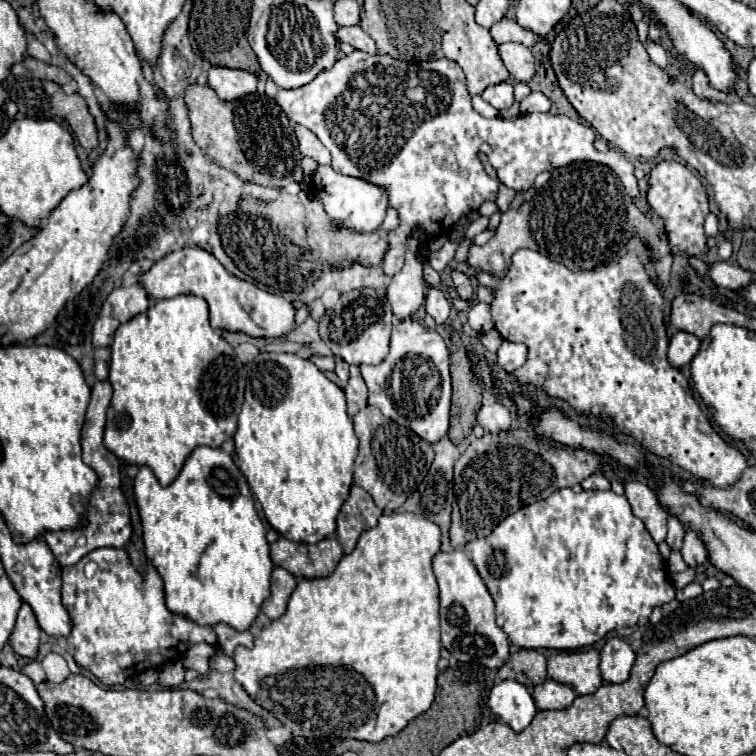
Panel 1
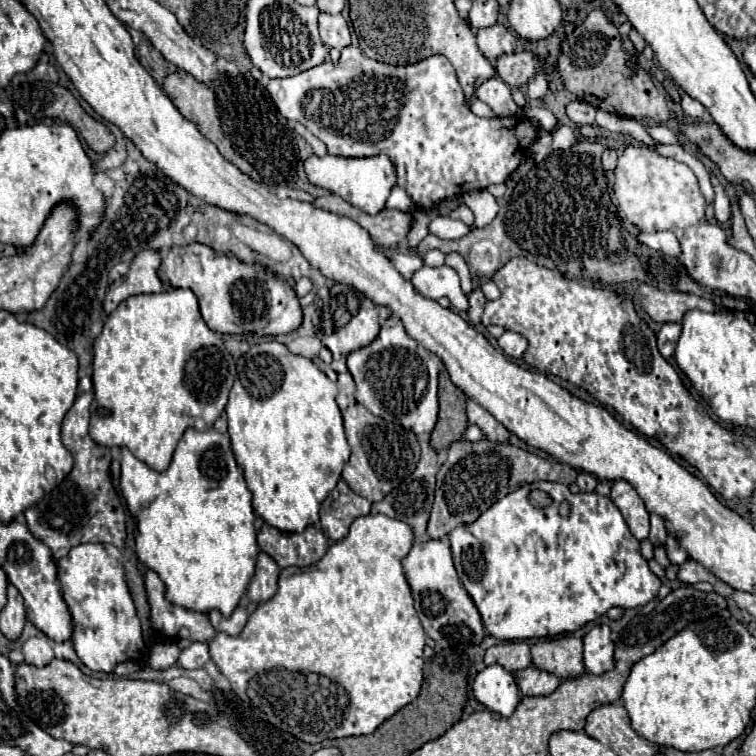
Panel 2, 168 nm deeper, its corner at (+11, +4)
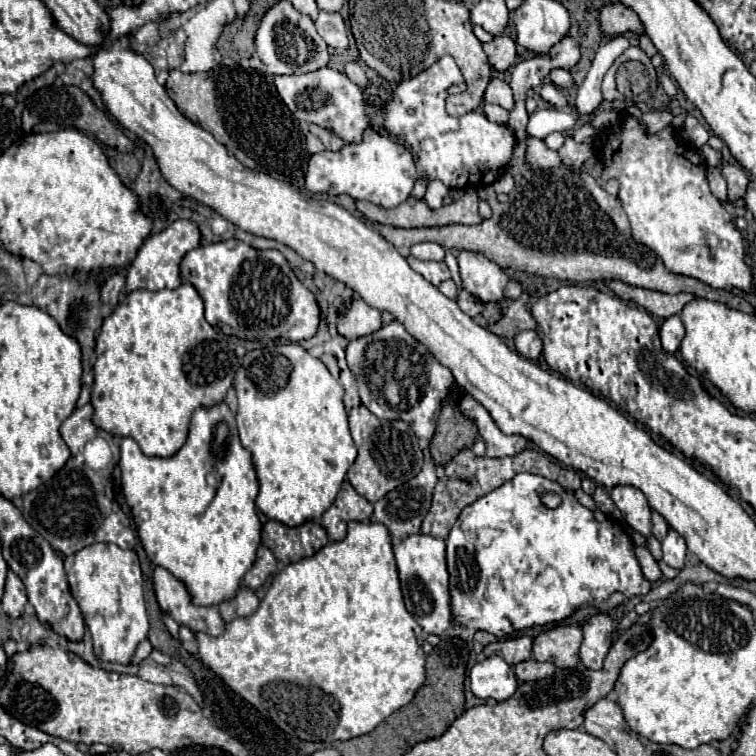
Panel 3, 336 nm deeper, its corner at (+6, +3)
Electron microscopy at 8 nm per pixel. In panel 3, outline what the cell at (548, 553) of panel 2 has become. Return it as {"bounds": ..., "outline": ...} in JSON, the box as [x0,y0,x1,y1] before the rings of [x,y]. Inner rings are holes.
{"bounds":[446,474,652,638],"outline":[[[516,474],[512,480],[504,482],[504,484],[498,486],[498,488],[494,488],[494,492],[488,492],[486,496],[474,500],[474,504],[468,504],[468,506],[460,512],[454,528],[450,530],[450,534],[448,534],[448,538],[446,538],[446,564],[448,564],[448,574],[450,574],[450,584],[448,584],[448,588],[450,588],[450,612],[452,612],[454,624],[464,626],[464,628],[472,628],[472,630],[486,630],[486,632],[494,634],[496,638],[506,638],[508,634],[514,634],[514,632],[518,632],[518,630],[522,630],[522,628],[532,628],[532,626],[544,626],[544,624],[550,624],[550,622],[560,622],[560,620],[564,620],[566,616],[570,616],[576,608],[586,606],[586,604],[598,606],[600,602],[608,600],[612,592],[618,592],[618,590],[624,592],[624,594],[630,598],[630,596],[646,594],[646,592],[652,588],[650,582],[642,576],[640,564],[638,564],[638,560],[636,560],[636,556],[634,556],[634,542],[632,542],[632,538],[626,534],[626,530],[624,530],[618,522],[612,522],[612,520],[608,520],[608,518],[606,518],[606,520],[596,520],[594,512],[588,510],[588,508],[584,508],[584,506],[574,498],[572,492],[566,492],[558,482],[546,480],[546,478],[536,476],[536,474]],[[546,492],[556,492],[556,494],[560,494],[560,496],[562,496],[562,504],[560,504],[558,508],[548,508],[548,506],[544,506],[540,498],[542,498],[542,494],[546,494]]]}

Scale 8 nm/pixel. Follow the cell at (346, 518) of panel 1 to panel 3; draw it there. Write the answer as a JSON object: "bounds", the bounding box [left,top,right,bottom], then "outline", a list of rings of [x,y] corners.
{"bounds":[322,480,372,540],"outline":[[[344,480],[334,504],[322,514],[322,526],[326,528],[330,540],[342,540],[346,536],[346,524],[350,520],[368,522],[370,516],[372,504],[362,498],[348,480]]]}

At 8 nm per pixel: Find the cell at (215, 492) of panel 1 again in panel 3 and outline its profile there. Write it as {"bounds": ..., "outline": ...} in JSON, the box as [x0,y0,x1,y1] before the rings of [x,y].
{"bounds":[120,402,260,606],"outline":[[[218,402],[210,408],[198,408],[194,414],[192,414],[192,422],[190,422],[190,434],[188,434],[188,440],[186,444],[170,458],[158,458],[158,456],[146,456],[142,454],[142,450],[138,448],[136,440],[126,436],[122,438],[120,442],[120,470],[122,470],[122,490],[124,490],[124,496],[126,496],[126,502],[130,506],[130,512],[134,516],[134,522],[136,522],[136,532],[140,536],[140,542],[148,554],[148,558],[170,570],[174,576],[178,576],[178,580],[182,580],[186,586],[188,586],[188,592],[192,594],[192,600],[194,604],[198,606],[212,606],[212,604],[220,604],[222,600],[230,600],[236,590],[240,588],[240,580],[242,576],[252,568],[254,564],[254,558],[256,558],[256,550],[260,546],[260,520],[256,516],[256,496],[258,496],[258,476],[256,476],[256,468],[254,468],[254,462],[252,462],[252,454],[240,444],[240,438],[238,438],[238,430],[236,430],[236,418],[234,414],[230,412],[228,404],[226,402]]]}

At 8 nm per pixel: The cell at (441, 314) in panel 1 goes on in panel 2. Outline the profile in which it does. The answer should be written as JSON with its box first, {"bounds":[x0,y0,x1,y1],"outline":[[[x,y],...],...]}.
{"bounds":[411,265,469,307],"outline":[[[423,265],[419,271],[415,271],[411,283],[413,283],[415,291],[419,295],[423,295],[425,299],[447,297],[453,307],[469,307],[467,297],[461,293],[457,273],[447,265],[443,265],[443,267]]]}

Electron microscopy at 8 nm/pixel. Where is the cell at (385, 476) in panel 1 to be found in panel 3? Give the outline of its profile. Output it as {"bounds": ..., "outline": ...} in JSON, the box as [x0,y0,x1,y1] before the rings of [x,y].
{"bounds":[348,406,422,502],"outline":[[[366,406],[350,410],[350,432],[358,448],[358,458],[348,470],[348,482],[368,502],[378,502],[398,484],[414,478],[422,468],[422,450],[410,426],[402,420],[380,420]]]}

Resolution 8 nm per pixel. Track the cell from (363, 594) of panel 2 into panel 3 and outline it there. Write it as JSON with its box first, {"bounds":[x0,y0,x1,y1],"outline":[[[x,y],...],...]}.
{"bounds":[196,522,426,742],"outline":[[[350,522],[348,524],[348,534],[340,542],[330,542],[326,548],[318,550],[314,556],[288,564],[282,572],[278,572],[272,580],[270,590],[266,592],[264,600],[260,602],[260,608],[248,616],[248,618],[234,618],[228,622],[226,632],[222,636],[208,636],[204,632],[196,634],[196,644],[198,644],[198,658],[202,664],[212,670],[216,676],[224,680],[226,686],[230,686],[238,696],[242,696],[246,702],[250,702],[256,710],[264,712],[282,732],[294,734],[300,740],[310,740],[310,742],[336,742],[336,740],[350,740],[362,734],[372,732],[382,720],[386,720],[392,712],[398,708],[406,706],[416,690],[424,682],[424,662],[426,654],[422,650],[424,644],[424,632],[418,626],[418,622],[406,612],[402,592],[400,592],[400,582],[398,582],[398,570],[396,570],[396,560],[392,554],[392,542],[388,530],[378,524],[378,522]]]}

